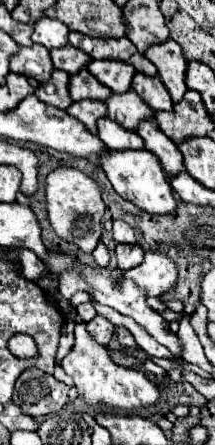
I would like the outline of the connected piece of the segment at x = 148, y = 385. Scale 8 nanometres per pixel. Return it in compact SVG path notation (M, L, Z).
M85 322L76 324L74 334L76 334L76 344L70 350L70 354L62 360L62 368L74 380L78 398L82 398L88 412L112 410L112 412L130 414L134 410L154 408L160 402L160 384L156 380L150 380L144 372L114 364L106 348L90 338L90 334L86 332Z

